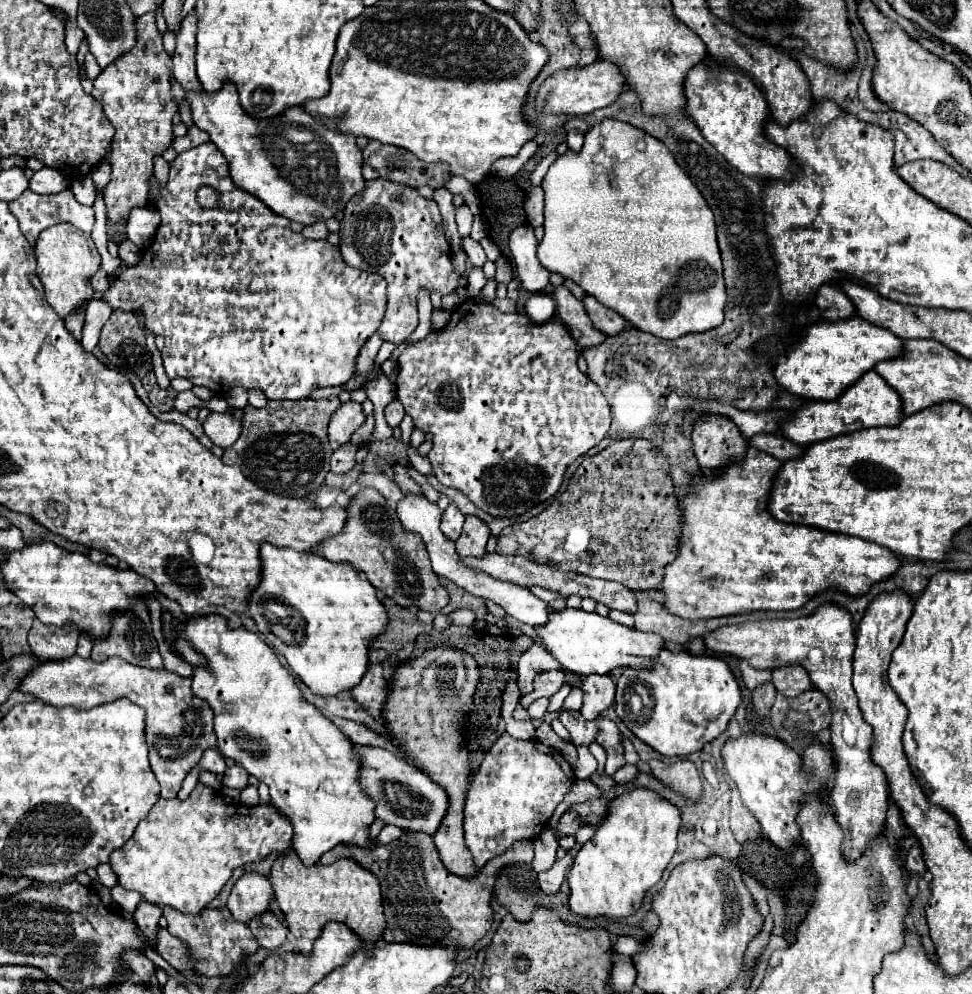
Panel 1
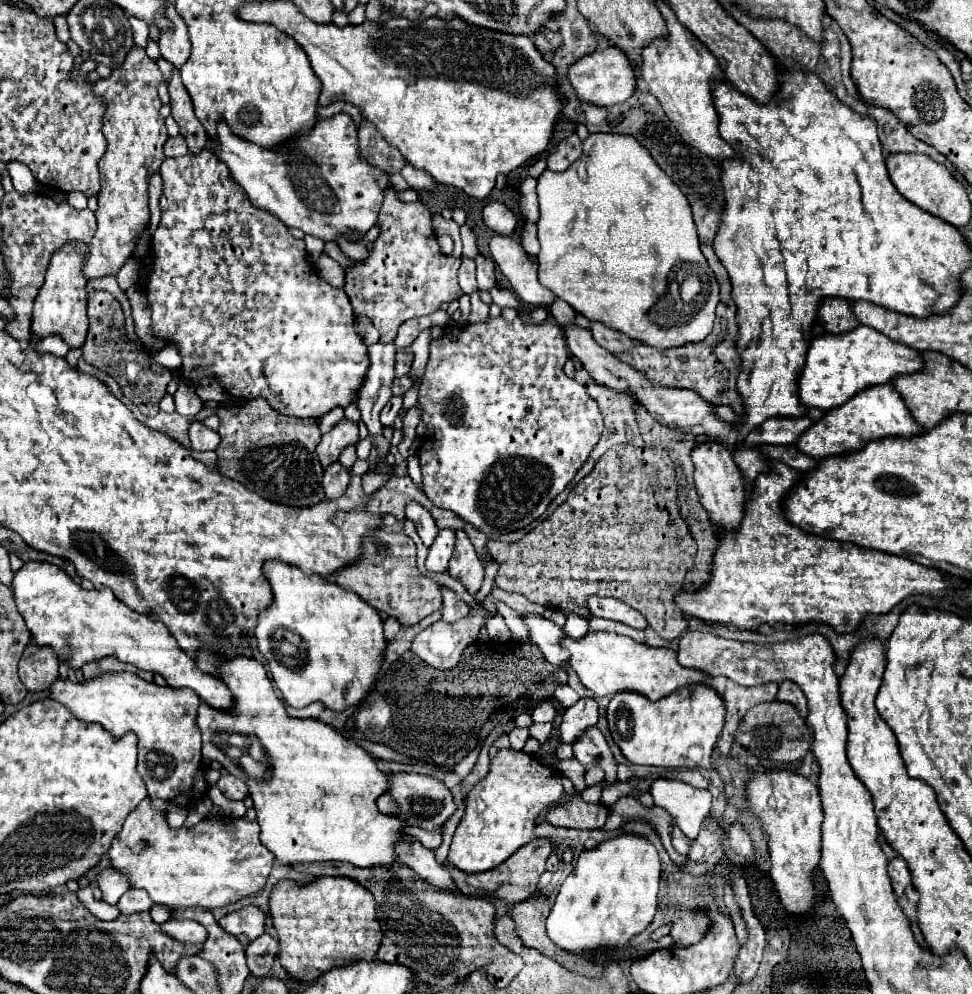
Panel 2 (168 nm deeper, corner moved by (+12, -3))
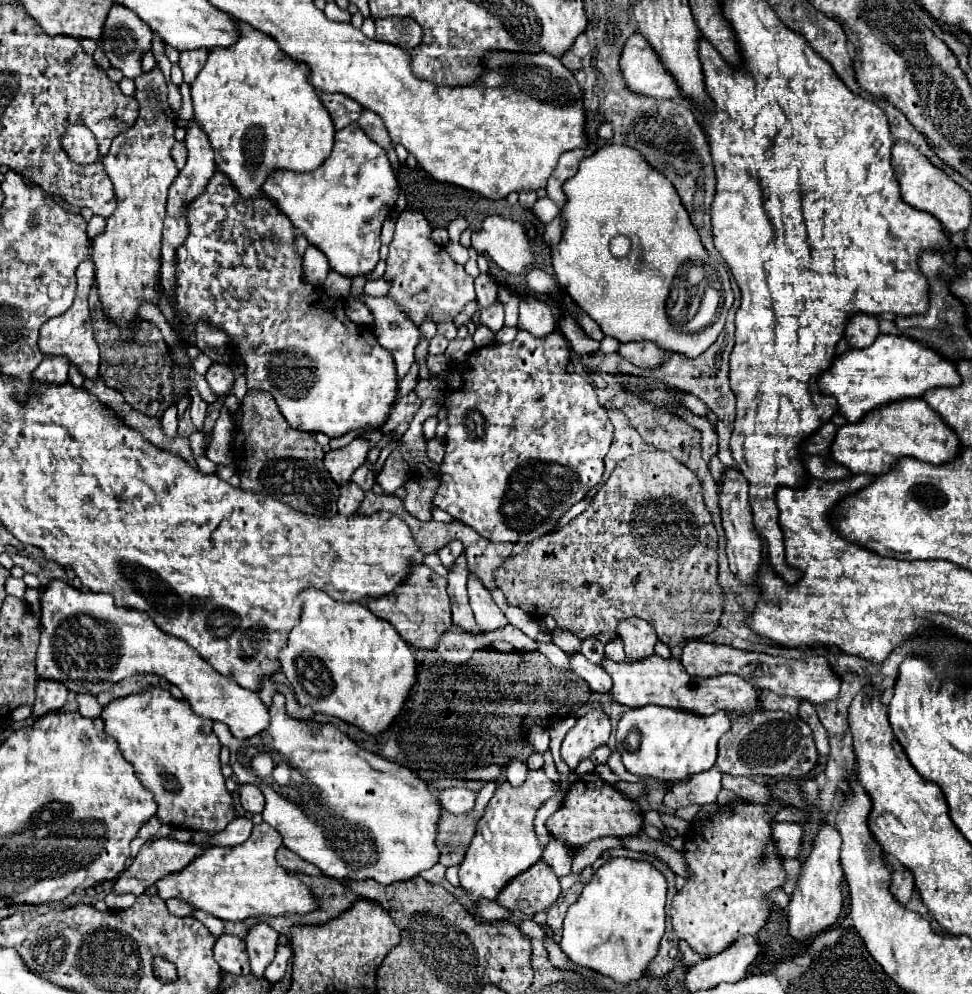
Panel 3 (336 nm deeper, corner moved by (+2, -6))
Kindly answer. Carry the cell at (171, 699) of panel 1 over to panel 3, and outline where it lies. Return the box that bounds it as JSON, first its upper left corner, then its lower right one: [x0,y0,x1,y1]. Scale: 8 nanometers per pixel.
[101,686,235,832]

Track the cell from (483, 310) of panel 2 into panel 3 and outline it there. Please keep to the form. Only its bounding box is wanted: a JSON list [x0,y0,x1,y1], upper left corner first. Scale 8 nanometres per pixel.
[473,326,495,348]

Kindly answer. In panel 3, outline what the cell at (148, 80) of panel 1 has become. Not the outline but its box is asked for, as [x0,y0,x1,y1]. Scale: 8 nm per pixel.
[91,66,179,338]

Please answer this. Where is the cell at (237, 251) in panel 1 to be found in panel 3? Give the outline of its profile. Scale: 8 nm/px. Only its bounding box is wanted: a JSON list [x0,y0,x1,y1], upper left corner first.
[175,170,397,438]

